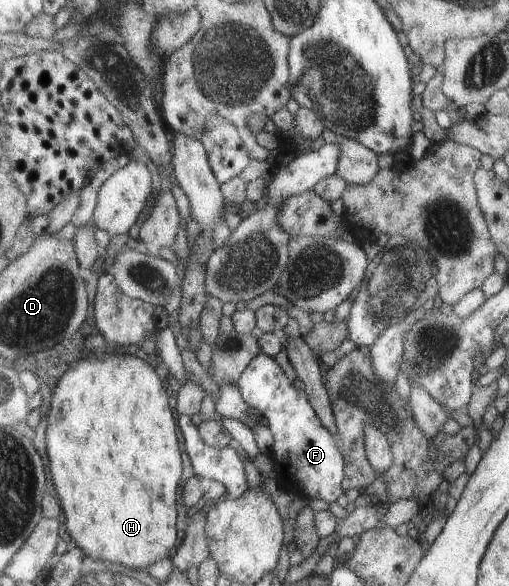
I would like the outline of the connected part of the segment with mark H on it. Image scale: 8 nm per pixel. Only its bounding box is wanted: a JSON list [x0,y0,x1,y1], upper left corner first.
[49,351,185,569]

